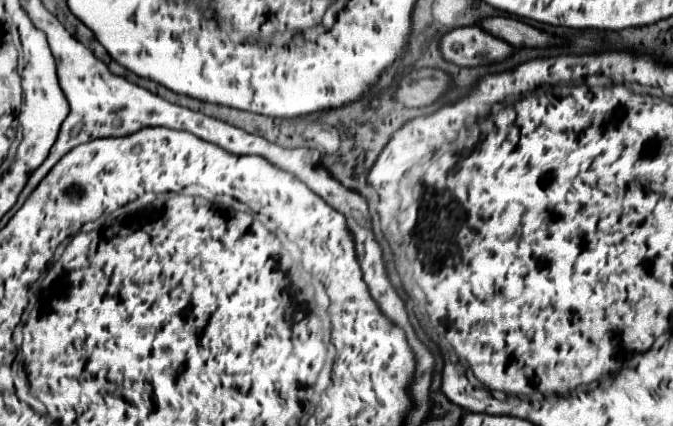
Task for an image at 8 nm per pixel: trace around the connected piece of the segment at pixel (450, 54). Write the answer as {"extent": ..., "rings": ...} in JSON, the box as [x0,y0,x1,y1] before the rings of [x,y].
{"extent":[439,26,513,66],"rings":[[[465,26],[447,32],[439,42],[439,50],[447,62],[457,66],[493,64],[513,52],[507,42],[483,32],[479,26]]]}

